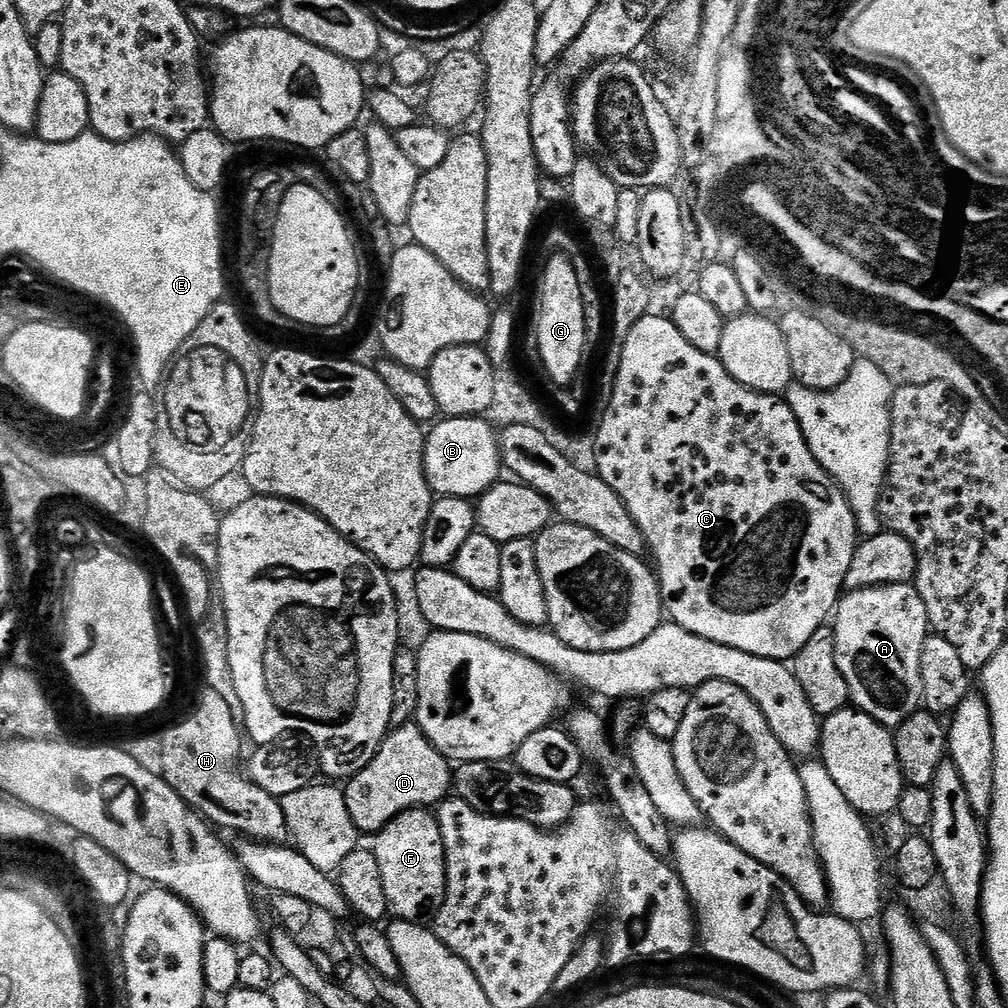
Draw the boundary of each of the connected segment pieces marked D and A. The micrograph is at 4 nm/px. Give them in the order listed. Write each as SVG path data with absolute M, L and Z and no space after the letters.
M411 722L401 728L392 728L385 736L376 757L357 776L351 777L343 785L346 810L350 810L350 818L354 822L357 833L379 834L399 812L404 812L407 808L428 808L439 805L440 801L449 795L448 787L452 784L452 772L448 767L450 767L448 757L441 754L424 737L419 724Z
M880 584L877 588L858 588L848 590L841 595L834 613L834 631L836 633L836 657L838 658L838 670L842 670L842 678L846 678L846 686L851 703L860 711L873 716L879 724L889 730L895 730L900 724L906 722L914 713L922 708L922 642L930 635L926 606L918 594L918 590L912 584Z

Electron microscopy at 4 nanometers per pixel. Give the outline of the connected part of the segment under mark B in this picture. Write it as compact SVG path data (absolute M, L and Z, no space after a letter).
M483 415L440 418L427 429L424 473L437 497L453 496L467 501L479 498L501 479L500 470L500 437L493 422Z

